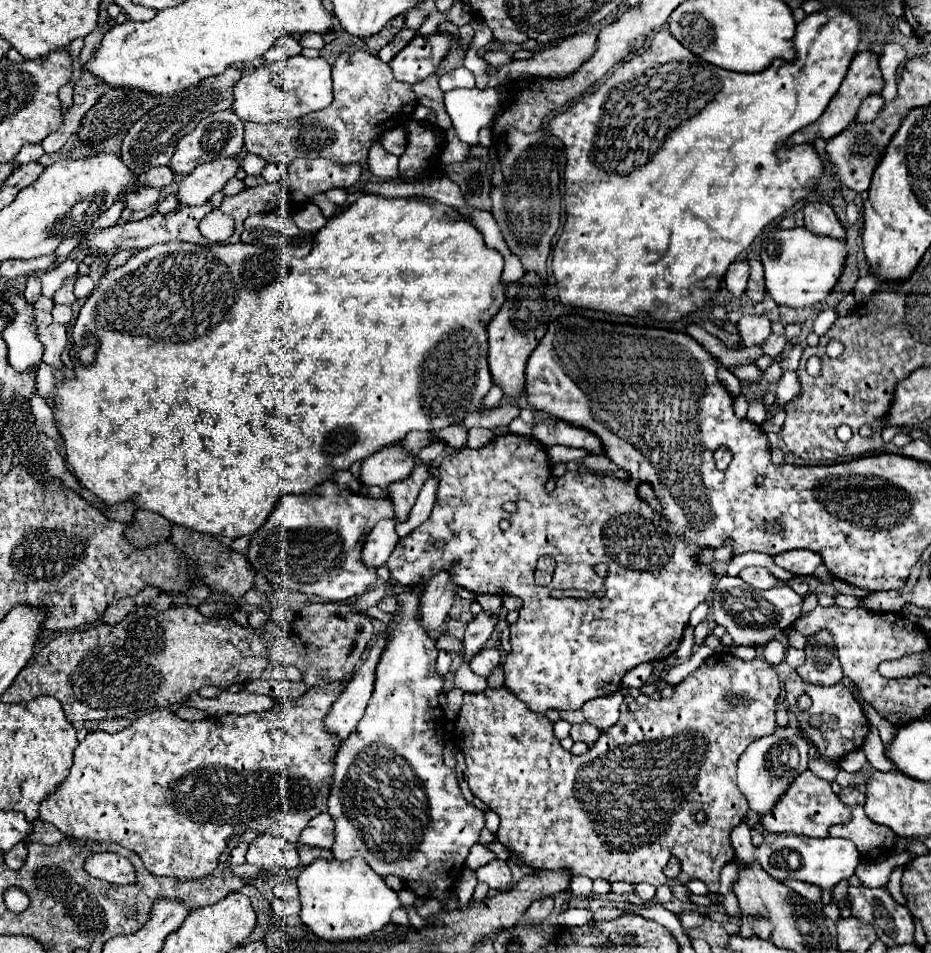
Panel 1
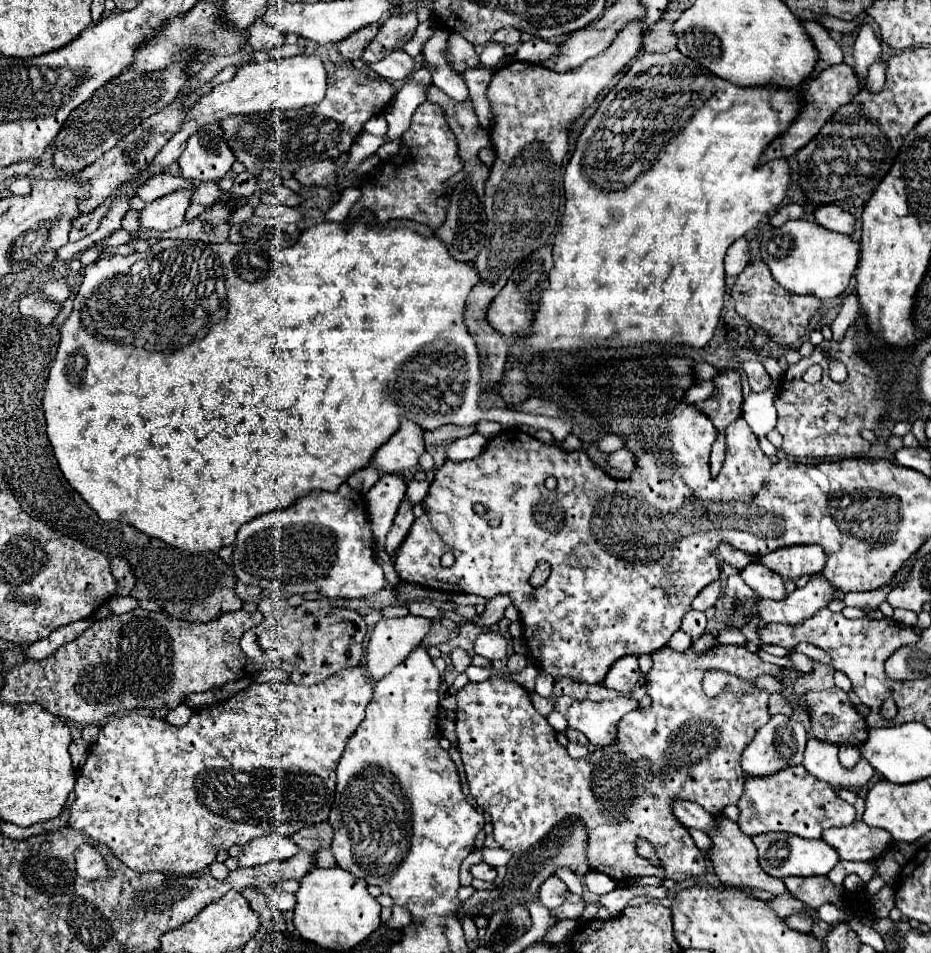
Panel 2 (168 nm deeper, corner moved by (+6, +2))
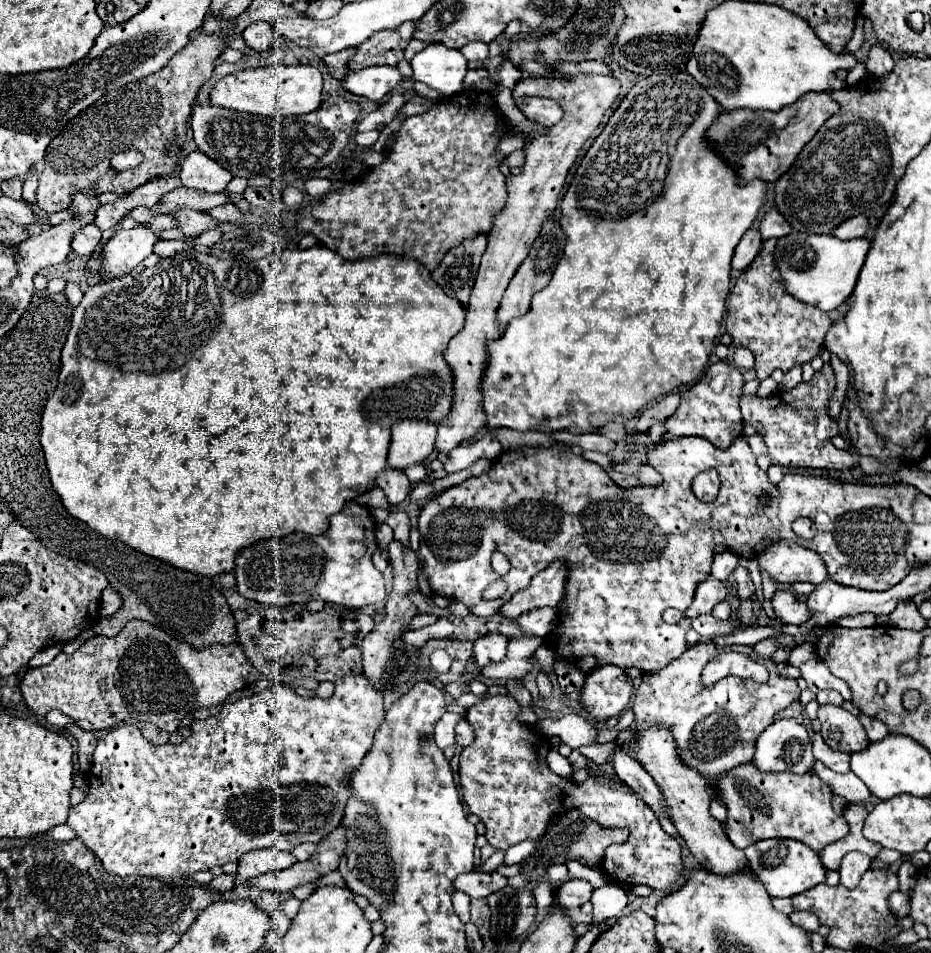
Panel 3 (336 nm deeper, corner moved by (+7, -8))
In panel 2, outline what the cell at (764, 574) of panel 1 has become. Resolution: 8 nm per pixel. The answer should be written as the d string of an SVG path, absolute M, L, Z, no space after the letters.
M761 563L747 565L739 575L761 597L767 597L767 599L783 599L787 595L785 593L785 587L783 587L783 583L785 583L783 577L777 575L777 573L773 573L771 569L767 569Z

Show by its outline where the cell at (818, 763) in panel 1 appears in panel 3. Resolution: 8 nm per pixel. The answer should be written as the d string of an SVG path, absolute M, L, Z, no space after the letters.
M816 761L814 769L812 769L824 783L830 785L832 793L844 797L848 803L864 803L868 797L870 797L870 791L868 787L852 773L836 773L836 771L830 771L824 763Z

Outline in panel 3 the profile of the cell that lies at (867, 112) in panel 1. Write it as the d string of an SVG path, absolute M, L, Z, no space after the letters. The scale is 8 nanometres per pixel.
M876 43L876 45L870 47L870 53L868 53L868 61L866 61L866 65L868 65L868 73L870 73L870 75L880 77L880 75L886 75L886 73L892 71L894 61L892 61L890 53L888 53L880 43Z

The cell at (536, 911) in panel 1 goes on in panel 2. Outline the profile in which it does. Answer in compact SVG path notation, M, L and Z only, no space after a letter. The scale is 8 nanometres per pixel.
M549 877L549 881L545 881L539 889L539 901L547 907L547 909L555 909L565 901L565 893L567 893L567 885L559 879L559 877Z

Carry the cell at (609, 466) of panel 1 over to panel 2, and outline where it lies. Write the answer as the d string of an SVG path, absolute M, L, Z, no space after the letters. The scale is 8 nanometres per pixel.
M619 449L619 451L615 451L615 453L611 453L611 455L607 457L607 465L613 467L613 469L631 473L635 461L633 461L633 455L631 455L627 449Z

